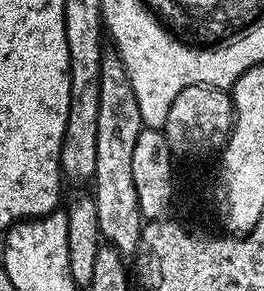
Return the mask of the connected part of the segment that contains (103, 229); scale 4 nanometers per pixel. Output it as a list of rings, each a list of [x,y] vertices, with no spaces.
[[[105,52],[99,76],[98,136],[91,197],[95,200],[95,212],[102,239],[122,256],[136,255],[137,246],[141,242],[143,219],[139,196],[135,192],[135,179],[131,172],[131,156],[135,152],[135,140],[139,140],[142,129],[135,88],[131,88],[131,80],[123,68],[121,57],[116,52]]]

